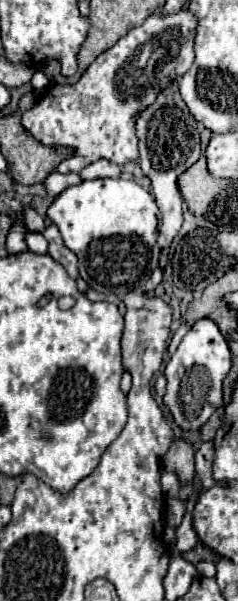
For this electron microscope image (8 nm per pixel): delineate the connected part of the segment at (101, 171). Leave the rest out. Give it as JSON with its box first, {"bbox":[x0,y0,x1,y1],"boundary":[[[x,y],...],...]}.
{"bbox":[80,160,122,180],"boundary":[[[96,160],[92,164],[88,164],[82,172],[80,172],[82,180],[94,180],[94,178],[120,178],[122,176],[122,168],[110,160]]]}

